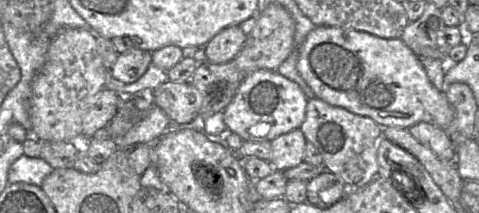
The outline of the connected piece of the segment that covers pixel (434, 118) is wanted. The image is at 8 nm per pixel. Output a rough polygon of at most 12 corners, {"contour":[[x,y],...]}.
{"contour":[[317,26],[297,69],[382,128],[454,117],[400,38]]}

